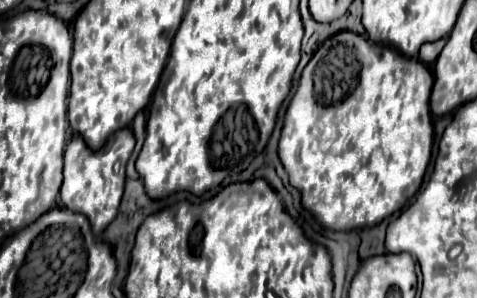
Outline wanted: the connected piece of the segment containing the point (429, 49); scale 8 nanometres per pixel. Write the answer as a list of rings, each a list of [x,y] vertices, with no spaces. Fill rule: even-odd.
[[[442,37],[442,39],[438,39],[438,41],[432,41],[432,43],[424,43],[424,45],[420,47],[420,61],[426,63],[426,65],[432,65],[432,63],[436,61],[436,57],[440,55],[444,43],[446,43],[446,37]]]

